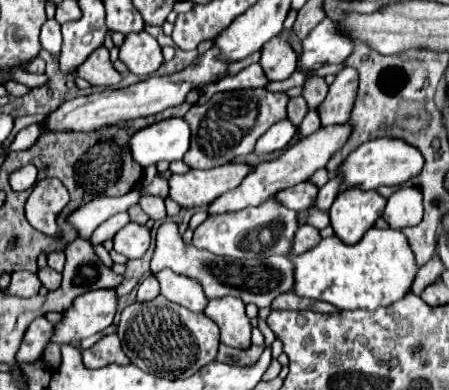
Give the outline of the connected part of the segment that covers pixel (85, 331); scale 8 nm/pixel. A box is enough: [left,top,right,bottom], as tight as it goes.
[50,290,116,344]

